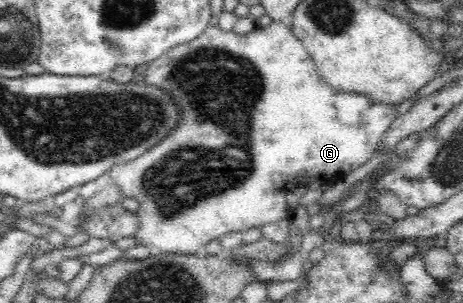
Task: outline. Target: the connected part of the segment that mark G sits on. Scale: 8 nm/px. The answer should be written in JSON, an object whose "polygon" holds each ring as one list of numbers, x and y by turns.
{"polygon":[[288,16,286,18,272,22,265,28,257,26,252,32,245,35,225,31,210,24,197,39,182,43,161,54,145,69,142,82,164,91,179,108,178,125,163,140,160,140,158,145,150,148,145,154,134,160,126,160,115,165,106,172,101,183,116,184,125,197,135,198,138,201,139,229,135,237,150,250,158,253,195,255,211,240,220,240,229,232,244,232,248,228,261,228,270,223,290,219,291,211,288,210,285,199,288,193,292,193,297,187,306,188,309,183,315,181,321,184,342,181,349,173,363,166,380,152,386,132,392,126,392,122,400,116,397,106,376,102,366,94,338,92,327,85,318,74,316,65,302,42,298,41,292,33,290,29,292,21,288,20]]}

